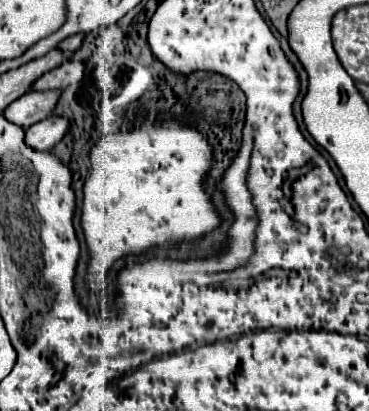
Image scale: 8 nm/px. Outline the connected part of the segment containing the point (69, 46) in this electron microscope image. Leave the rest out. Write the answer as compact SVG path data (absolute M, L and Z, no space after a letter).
M80 33L80 35L70 35L68 39L64 39L58 47L62 49L62 51L68 51L68 53L74 53L78 47L80 47L80 43L82 43L82 39L84 39L84 33Z

